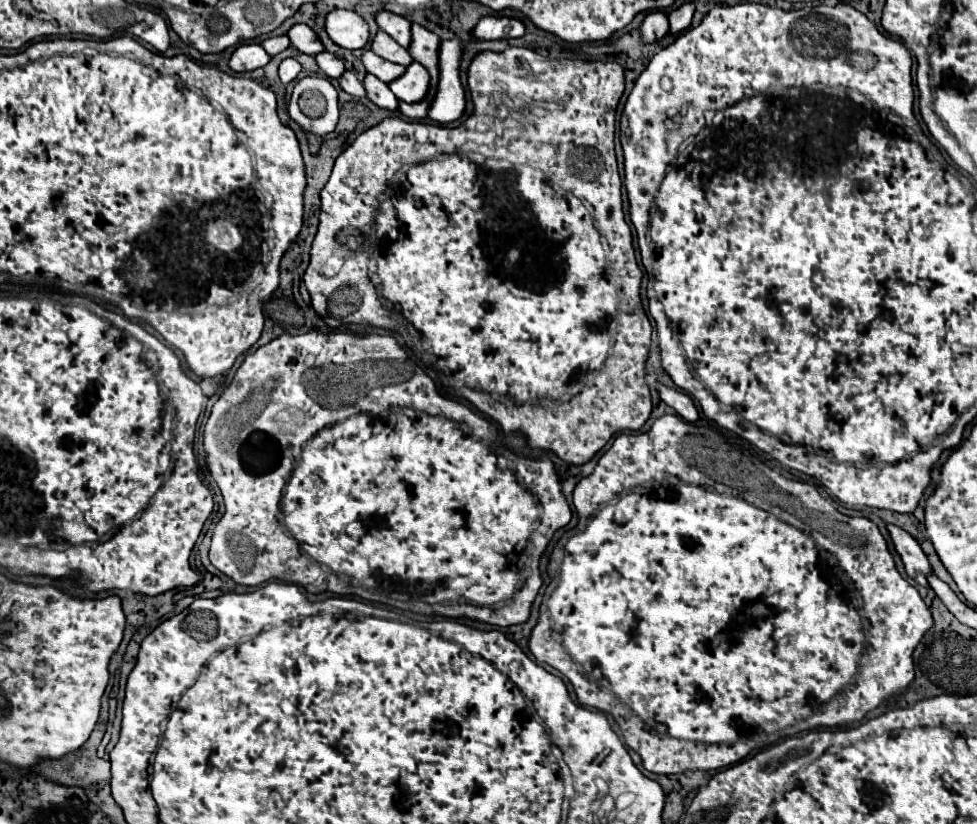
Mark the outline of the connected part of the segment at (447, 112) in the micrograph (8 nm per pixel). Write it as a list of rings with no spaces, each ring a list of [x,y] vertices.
[[[455,37],[441,43],[439,51],[439,89],[429,107],[429,119],[435,123],[453,123],[465,111],[465,89],[459,77],[459,65],[465,43]]]

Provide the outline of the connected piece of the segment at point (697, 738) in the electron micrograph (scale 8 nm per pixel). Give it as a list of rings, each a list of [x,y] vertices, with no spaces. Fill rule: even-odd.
[[[667,414],[663,415],[663,417],[659,417],[659,419],[655,419],[655,423],[653,423],[653,427],[647,431],[647,433],[641,433],[641,435],[627,435],[627,433],[623,433],[623,435],[619,435],[615,441],[613,441],[613,445],[611,445],[611,449],[599,459],[599,463],[597,463],[597,467],[595,467],[595,471],[589,475],[589,477],[585,477],[585,479],[581,479],[579,483],[577,483],[577,487],[575,487],[575,491],[572,494],[572,501],[573,505],[579,515],[580,521],[578,525],[570,530],[567,531],[564,536],[561,538],[561,545],[565,543],[565,555],[563,555],[563,563],[561,566],[551,566],[551,561],[548,563],[547,567],[547,574],[549,578],[551,578],[550,582],[556,582],[555,586],[549,585],[548,590],[550,590],[551,594],[547,594],[544,596],[542,604],[539,609],[539,623],[537,623],[537,627],[533,629],[533,633],[531,633],[531,639],[529,639],[529,649],[533,651],[533,655],[537,657],[537,661],[541,661],[541,663],[547,663],[549,667],[553,667],[553,669],[557,669],[559,673],[563,673],[569,681],[571,681],[571,685],[573,685],[573,689],[575,689],[575,693],[577,693],[577,699],[579,699],[579,703],[581,705],[585,705],[585,707],[595,707],[595,709],[599,709],[599,711],[603,711],[603,713],[607,713],[607,715],[611,715],[615,721],[617,721],[617,725],[619,725],[619,729],[623,731],[623,739],[625,739],[625,743],[633,749],[633,751],[637,751],[639,755],[641,755],[641,759],[643,759],[643,767],[647,769],[647,771],[651,771],[651,773],[665,773],[665,775],[673,775],[673,773],[683,773],[683,771],[687,771],[687,769],[699,769],[699,770],[716,770],[721,769],[721,767],[729,767],[729,765],[733,765],[735,761],[741,761],[741,759],[745,759],[745,755],[749,755],[749,747],[755,747],[759,741],[761,741],[761,733],[765,733],[765,735],[771,735],[771,733],[775,733],[775,731],[779,731],[777,735],[779,737],[789,737],[789,735],[797,735],[797,733],[801,733],[803,731],[803,721],[801,719],[805,719],[805,725],[807,725],[807,731],[809,729],[813,729],[813,727],[838,727],[842,725],[851,724],[856,721],[861,721],[865,717],[865,713],[867,711],[871,711],[871,709],[875,709],[883,699],[887,699],[887,697],[897,697],[899,695],[899,691],[903,691],[911,681],[913,681],[913,677],[915,677],[915,667],[913,667],[913,649],[917,647],[917,643],[921,641],[921,637],[927,633],[927,629],[933,625],[933,617],[931,617],[931,613],[929,613],[929,609],[927,609],[927,605],[923,603],[923,599],[919,597],[919,591],[913,587],[913,585],[909,585],[901,575],[899,575],[899,571],[895,569],[895,561],[893,561],[893,555],[889,553],[889,549],[887,549],[887,541],[883,539],[883,535],[879,533],[879,529],[877,529],[877,525],[875,523],[871,523],[869,519],[863,519],[863,517],[847,517],[847,515],[843,515],[843,513],[839,513],[837,510],[836,504],[825,497],[823,497],[813,485],[809,485],[809,483],[803,483],[803,481],[797,481],[797,479],[789,479],[789,477],[785,477],[783,473],[779,473],[779,471],[775,471],[775,469],[771,469],[767,463],[763,463],[761,459],[757,459],[757,457],[751,457],[751,453],[749,453],[749,449],[745,449],[745,447],[741,447],[741,445],[737,445],[737,443],[729,443],[719,431],[713,431],[711,427],[707,427],[707,425],[693,425],[686,421],[683,421],[681,417],[676,414]],[[819,553],[827,553],[825,555],[825,561],[823,561],[823,565],[821,565],[821,569],[825,571],[825,577],[829,577],[829,579],[833,579],[833,583],[831,581],[827,581],[823,575],[821,575],[821,571],[819,571]],[[829,555],[833,555],[835,557],[835,563],[831,565],[829,563]],[[841,571],[841,575],[845,575],[847,579],[851,579],[853,581],[853,589],[847,589],[847,585],[845,585],[845,593],[847,595],[843,595],[843,589],[839,587],[839,585],[835,585],[835,583],[839,583],[839,581],[847,581],[847,579],[841,579],[837,573]],[[859,613],[863,613],[863,619],[869,623],[869,627],[867,627],[867,633],[865,633],[865,629],[863,629],[863,619],[861,619],[861,615]],[[859,659],[861,659],[861,663],[863,663],[863,659],[869,659],[869,663],[861,669],[861,673],[859,673],[859,677],[857,677],[857,687],[847,687],[847,683],[851,683],[851,677],[859,671],[857,669],[857,663],[859,663]]]

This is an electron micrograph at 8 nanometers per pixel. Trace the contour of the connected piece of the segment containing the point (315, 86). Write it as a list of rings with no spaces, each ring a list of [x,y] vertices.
[[[303,77],[293,89],[287,111],[307,133],[327,135],[335,131],[339,119],[337,89],[327,77]]]

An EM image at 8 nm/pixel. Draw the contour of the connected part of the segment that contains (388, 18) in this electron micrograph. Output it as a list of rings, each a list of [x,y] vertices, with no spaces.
[[[381,11],[381,13],[377,13],[377,23],[399,45],[403,45],[405,49],[409,49],[409,41],[411,41],[411,29],[409,29],[409,25],[411,23],[405,17],[395,15],[395,13],[389,13],[389,11]]]

